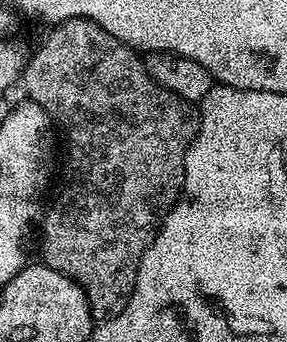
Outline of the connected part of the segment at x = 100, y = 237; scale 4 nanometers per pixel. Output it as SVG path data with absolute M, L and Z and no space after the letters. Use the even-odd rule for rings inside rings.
M72 18L66 22L56 23L56 25L54 25L50 30L53 31L46 36L45 43L43 43L33 55L31 53L28 55L27 61L24 64L23 73L23 85L25 84L25 90L29 93L26 94L28 101L39 104L39 108L43 108L47 113L49 113L50 119L57 121L58 118L58 120L61 121L61 130L65 133L66 144L69 145L69 183L66 184L65 191L58 196L57 203L55 203L54 206L46 212L46 214L44 211L43 222L45 218L45 227L43 227L42 230L40 227L39 230L39 238L41 234L41 254L45 257L42 258L44 265L49 266L55 272L66 274L72 282L77 283L77 285L84 290L85 299L89 302L89 310L93 313L93 321L94 323L100 324L102 322L106 322L107 320L111 320L115 316L119 316L119 312L123 312L125 303L129 301L129 294L133 290L133 285L137 279L137 265L141 263L143 252L151 245L157 231L161 229L161 223L164 222L165 217L169 215L169 210L174 206L174 204L176 204L177 199L181 197L181 185L185 182L185 154L188 152L189 146L193 143L193 137L197 135L197 129L199 128L201 120L199 117L198 107L194 105L194 103L183 100L179 96L175 96L175 92L167 92L167 88L163 88L159 84L155 84L155 80L151 80L151 76L147 72L142 55L138 53L138 51L134 50L133 47L126 46L124 42L120 42L120 40L115 36L111 36L107 32L103 32L103 28L99 28L99 24L95 24L86 18Z

